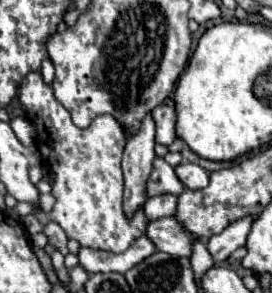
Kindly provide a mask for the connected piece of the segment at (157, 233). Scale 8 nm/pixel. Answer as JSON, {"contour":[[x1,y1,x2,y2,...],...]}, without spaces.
{"contour":[[168,216,168,218,150,222,146,234,156,244,158,250,162,250,170,256,178,256,178,258,182,258,182,256,190,258,192,246,198,240,198,238,194,238,194,234,186,234,184,226,178,222,176,216]]}

